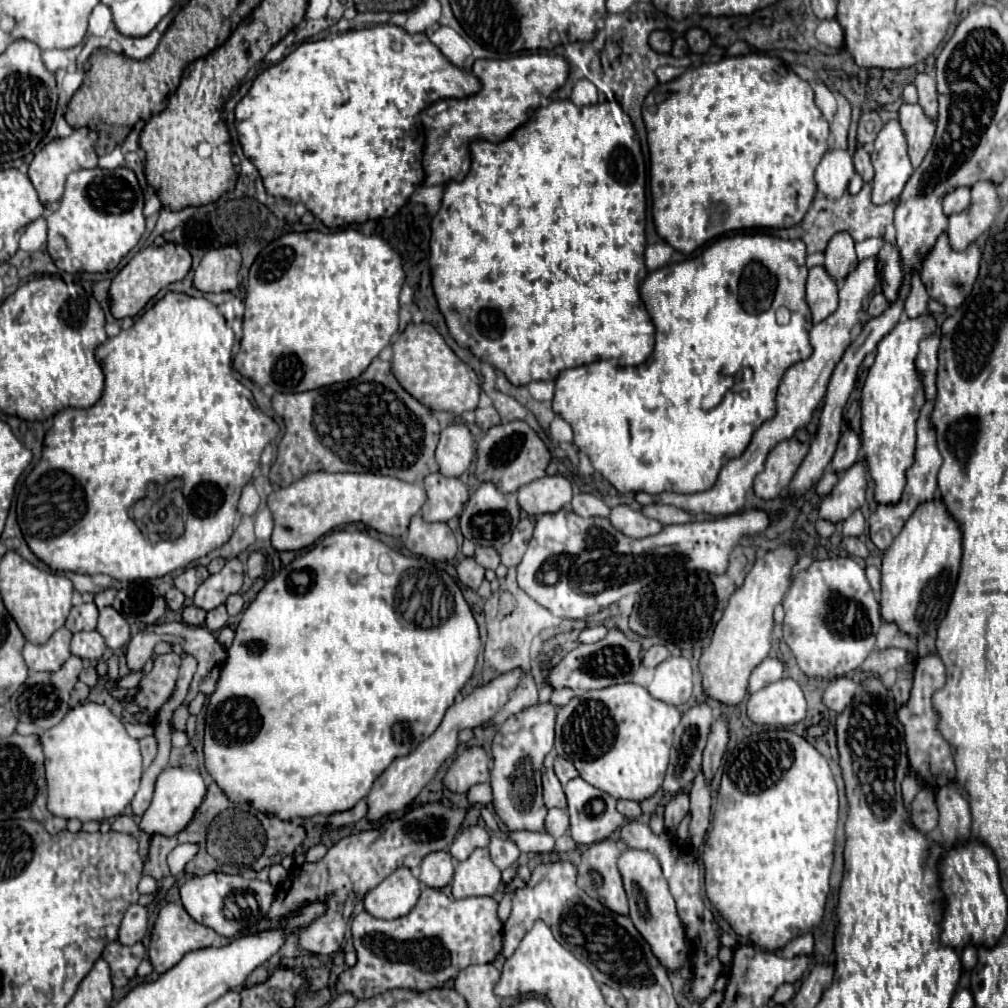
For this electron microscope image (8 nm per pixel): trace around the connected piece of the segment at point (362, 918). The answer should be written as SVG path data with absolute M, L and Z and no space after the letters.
M425 887L411 913L383 921L361 911L351 923L351 933L357 963L337 977L335 989L337 993L353 993L357 999L367 999L395 987L413 991L441 987L473 963L491 963L501 953L503 925L497 917L497 901L493 897L467 897L457 901L439 889Z

